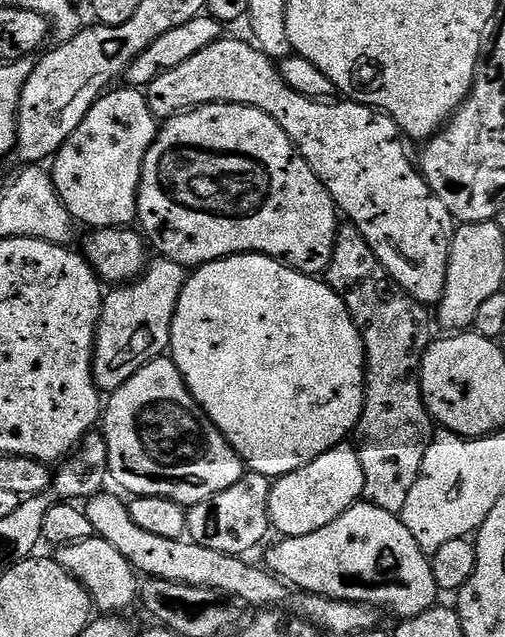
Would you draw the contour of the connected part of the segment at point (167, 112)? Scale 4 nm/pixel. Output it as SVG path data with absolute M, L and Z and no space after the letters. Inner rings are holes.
M220 38L209 46L205 46L203 50L198 50L197 54L193 54L191 58L181 62L175 69L166 69L159 76L153 78L151 84L145 88L145 95L149 102L149 110L153 110L155 119L160 122L166 122L172 116L179 115L180 112L190 112L193 108L200 108L206 104L240 104L241 106L249 106L261 110L265 114L269 114L269 118L273 118L273 122L277 122L277 126L281 126L281 130L285 130L285 134L295 144L301 155L305 158L305 162L313 170L313 174L317 174L317 178L325 186L325 190L329 190L329 194L333 198L336 209L349 221L354 228L361 230L361 238L365 238L365 242L369 242L369 250L373 250L373 254L377 254L377 258L381 262L381 266L385 266L385 270L390 276L400 284L407 293L417 302L421 302L425 306L438 305L441 294L445 294L445 274L449 274L449 250L451 243L455 237L455 229L457 222L449 214L449 210L445 206L445 202L441 202L441 198L437 198L433 194L433 190L425 182L423 173L418 167L407 157L408 145L405 143L404 137L399 131L397 122L393 122L393 118L388 116L386 112L380 112L377 108L370 108L367 104L356 104L353 100L339 98L332 102L330 99L314 100L305 94L297 94L297 90L293 90L285 82L285 78L281 78L279 73L279 64L272 60L270 56L266 56L258 46L243 40L227 40Z

